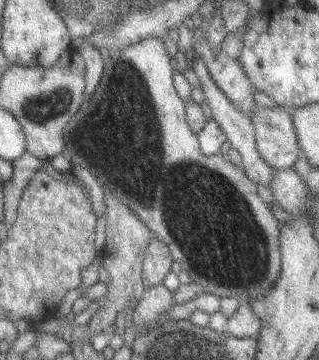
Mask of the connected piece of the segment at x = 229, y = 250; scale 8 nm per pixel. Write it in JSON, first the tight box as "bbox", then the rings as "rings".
{"bbox":[62,38,280,302],"rings":[[[144,38],[139,42],[122,47],[119,51],[109,50],[110,57],[108,62],[105,63],[97,88],[93,90],[91,98],[83,106],[80,106],[71,120],[65,124],[63,130],[63,147],[65,147],[65,150],[62,155],[73,167],[79,166],[90,172],[104,190],[109,191],[119,202],[122,202],[149,229],[153,237],[165,243],[165,246],[168,246],[171,260],[181,265],[182,270],[188,274],[190,280],[197,286],[198,291],[218,297],[233,296],[239,302],[260,298],[268,290],[271,290],[272,284],[278,279],[280,273],[278,243],[280,225],[270,212],[268,204],[265,204],[257,195],[256,184],[243,174],[238,165],[234,166],[229,161],[223,160],[220,154],[213,157],[200,154],[195,133],[189,130],[184,120],[184,102],[177,96],[172,86],[172,76],[175,72],[170,66],[170,58],[164,49],[163,41],[164,38]]]}

